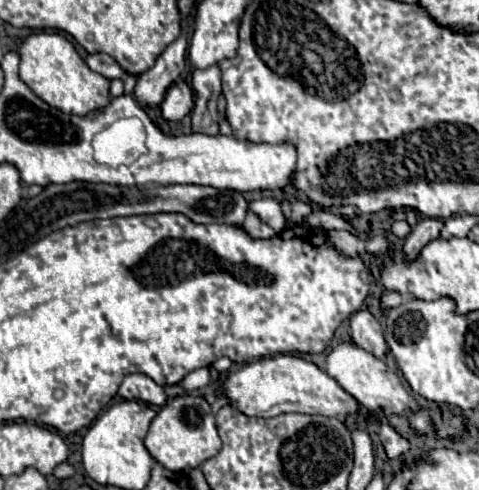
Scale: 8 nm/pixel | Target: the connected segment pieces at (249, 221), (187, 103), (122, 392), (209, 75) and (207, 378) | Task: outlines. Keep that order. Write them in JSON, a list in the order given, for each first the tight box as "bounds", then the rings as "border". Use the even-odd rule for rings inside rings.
[{"bounds":[243,211,275,239],"border":[[[251,211],[245,217],[243,231],[253,239],[271,239],[275,235],[275,231],[267,223],[261,223],[261,219],[257,219],[257,215],[253,215]]]},{"bounds":[161,81,193,121],"border":[[[175,81],[163,103],[161,103],[161,113],[167,121],[181,121],[189,111],[193,109],[193,91],[185,81]]]},{"bounds":[117,373,167,405],"border":[[[131,373],[131,375],[127,375],[123,379],[117,395],[123,397],[123,399],[145,401],[149,405],[163,405],[165,399],[167,399],[163,387],[159,387],[151,377],[143,375],[143,373]]]},{"bounds":[191,65,221,135],"border":[[[217,65],[209,69],[193,71],[193,89],[197,93],[195,109],[191,113],[191,127],[197,133],[217,135],[217,97],[221,93],[221,69]]]},{"bounds":[179,367,211,393],"border":[[[205,367],[205,369],[197,369],[197,371],[191,371],[179,385],[187,391],[187,393],[191,393],[191,391],[197,391],[197,389],[203,389],[203,387],[207,387],[211,383],[211,373],[209,373],[209,369]]]}]

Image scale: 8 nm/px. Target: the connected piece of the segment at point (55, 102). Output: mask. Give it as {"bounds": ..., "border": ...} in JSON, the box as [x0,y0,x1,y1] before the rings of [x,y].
{"bounds":[17,33,109,115],"border":[[[31,33],[23,37],[17,47],[17,53],[21,57],[21,81],[51,107],[57,107],[63,113],[85,115],[109,103],[109,79],[91,71],[67,37],[59,33]]]}

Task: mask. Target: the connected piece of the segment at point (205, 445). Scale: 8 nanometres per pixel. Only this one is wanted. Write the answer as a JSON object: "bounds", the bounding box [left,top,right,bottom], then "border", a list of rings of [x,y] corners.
{"bounds":[143,397,221,471],"border":[[[175,397],[151,421],[143,439],[149,455],[169,471],[189,471],[221,451],[221,439],[215,427],[215,415],[203,397]]]}

